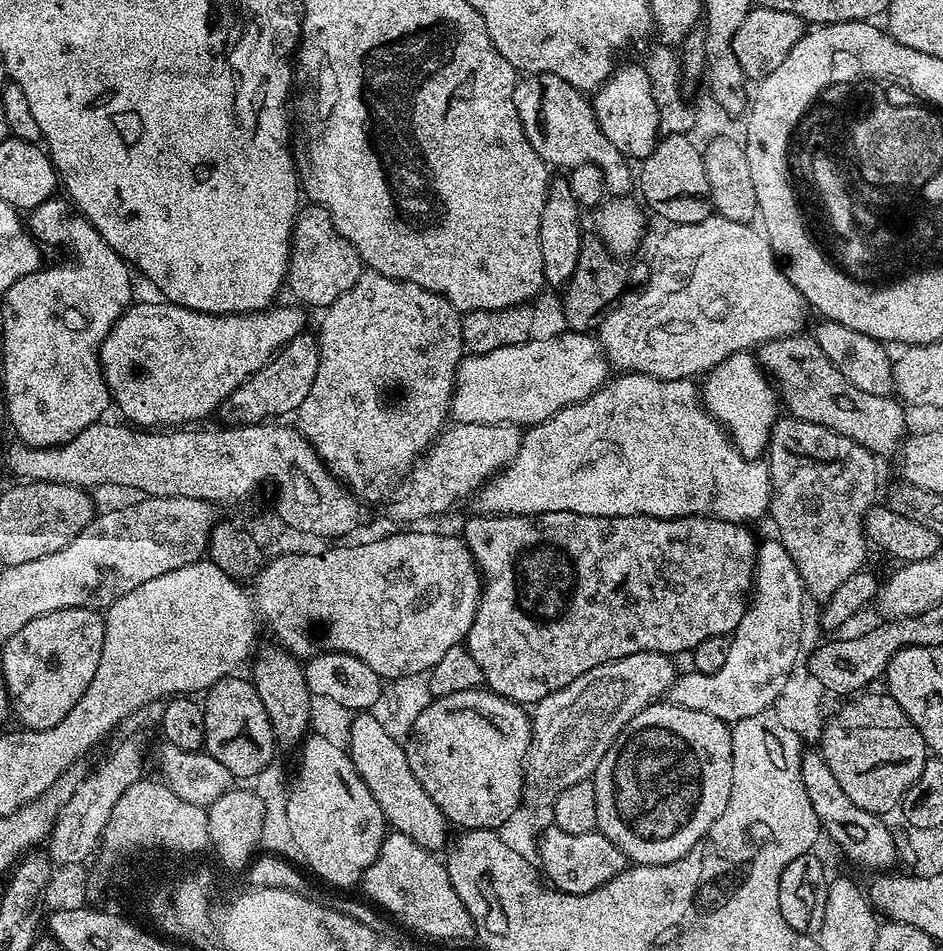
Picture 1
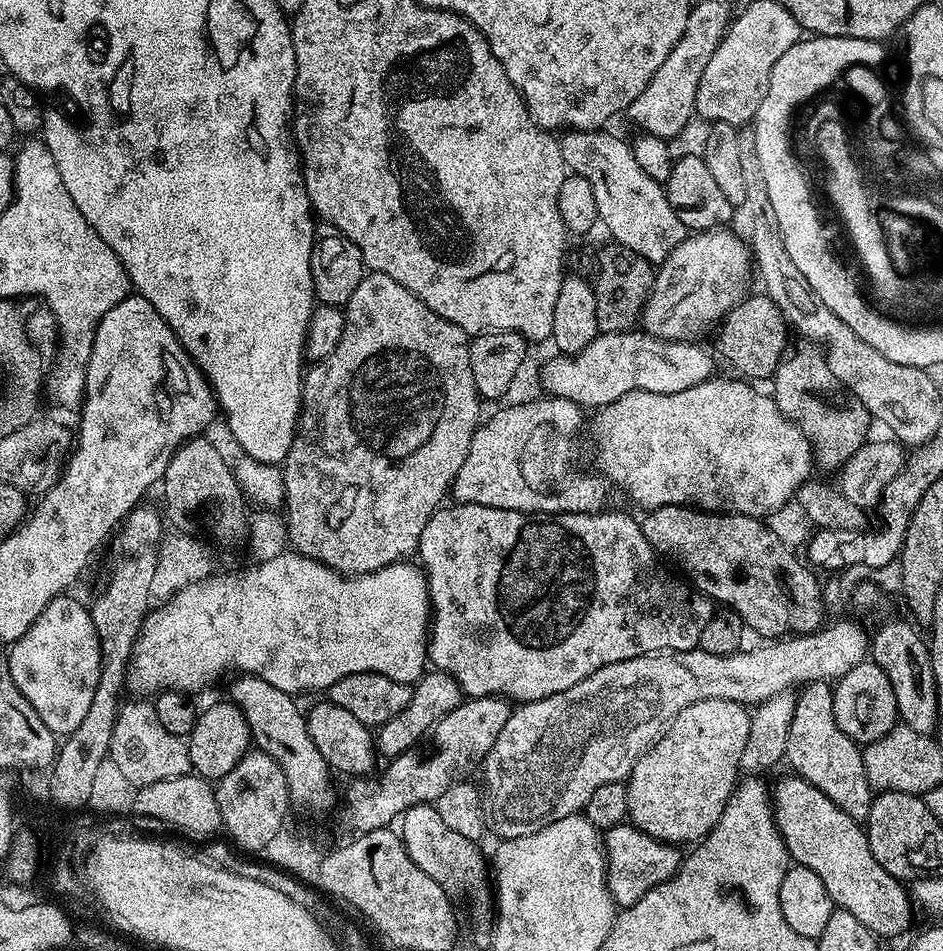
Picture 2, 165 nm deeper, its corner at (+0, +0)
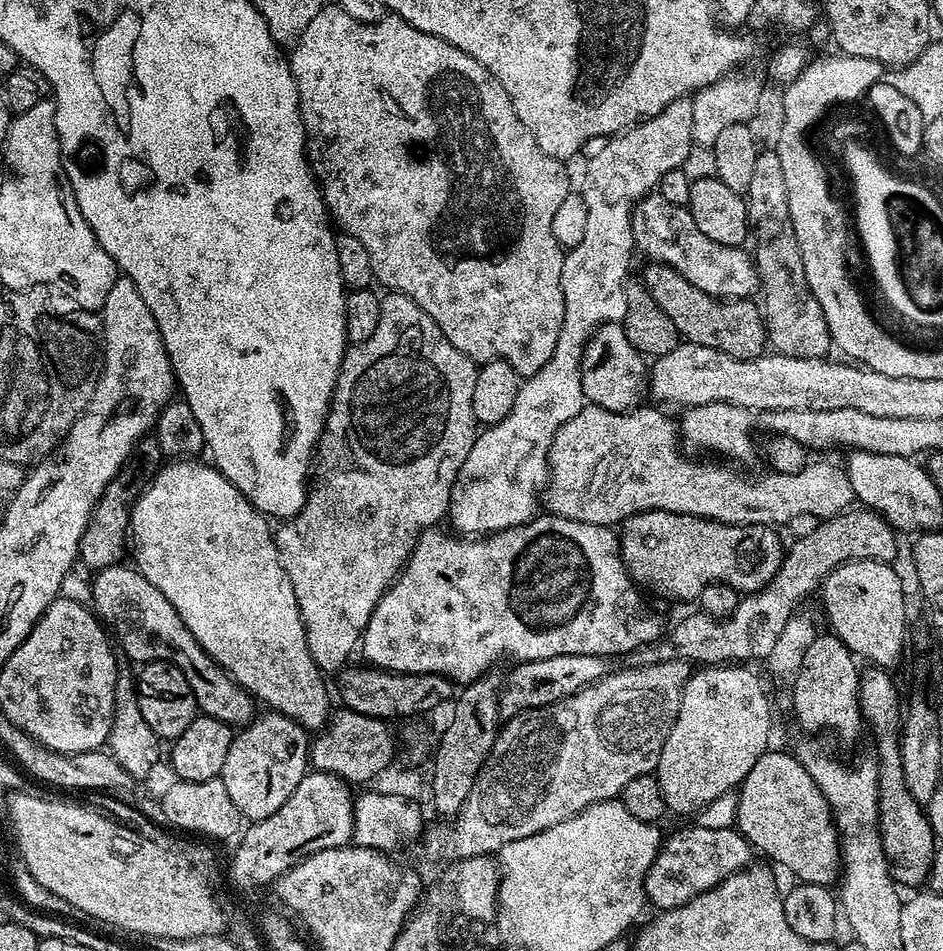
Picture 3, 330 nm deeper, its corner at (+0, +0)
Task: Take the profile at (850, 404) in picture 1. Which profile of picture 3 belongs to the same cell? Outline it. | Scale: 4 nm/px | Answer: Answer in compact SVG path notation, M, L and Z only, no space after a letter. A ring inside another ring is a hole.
M655 262L647 265L642 283L644 289L658 302L662 314L674 322L677 332L687 343L698 346L716 348L722 354L730 354L730 358L753 360L765 355L769 347L768 331L764 329L764 313L759 307L752 305L751 299L717 300L715 296L698 290L682 274L678 274L670 266Z

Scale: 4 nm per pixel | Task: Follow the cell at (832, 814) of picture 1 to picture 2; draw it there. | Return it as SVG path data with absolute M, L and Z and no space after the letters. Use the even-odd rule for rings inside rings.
M813 682L803 685L796 697L794 718L790 718L790 734L786 738L786 764L810 786L822 790L834 806L846 810L850 818L864 822L871 808L874 789L866 778L864 754L861 745L849 738L834 722L834 706L837 701L827 683Z

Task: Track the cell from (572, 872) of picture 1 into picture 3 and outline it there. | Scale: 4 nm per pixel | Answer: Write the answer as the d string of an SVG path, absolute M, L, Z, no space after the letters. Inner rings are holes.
M735 827L730 828L680 828L672 837L665 839L660 845L660 853L654 858L650 870L644 879L644 894L649 905L656 910L677 908L690 902L698 894L718 886L727 876L734 872L742 872L754 860L754 849Z

